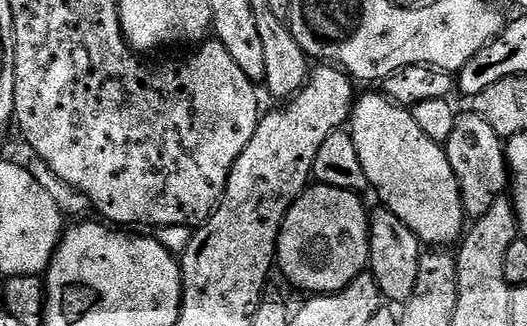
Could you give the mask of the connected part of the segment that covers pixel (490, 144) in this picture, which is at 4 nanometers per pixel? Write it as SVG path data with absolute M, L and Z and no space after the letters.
M465 112L459 114L456 126L453 128L449 140L445 143L447 159L453 168L453 176L457 176L457 184L461 192L461 204L463 205L464 215L468 219L483 218L495 206L495 201L499 197L504 197L505 191L509 186L509 171L507 168L507 151L505 149L504 139L497 136L497 132L493 132L493 128L489 128L489 124L485 124L485 120L481 120L481 116L474 112Z

